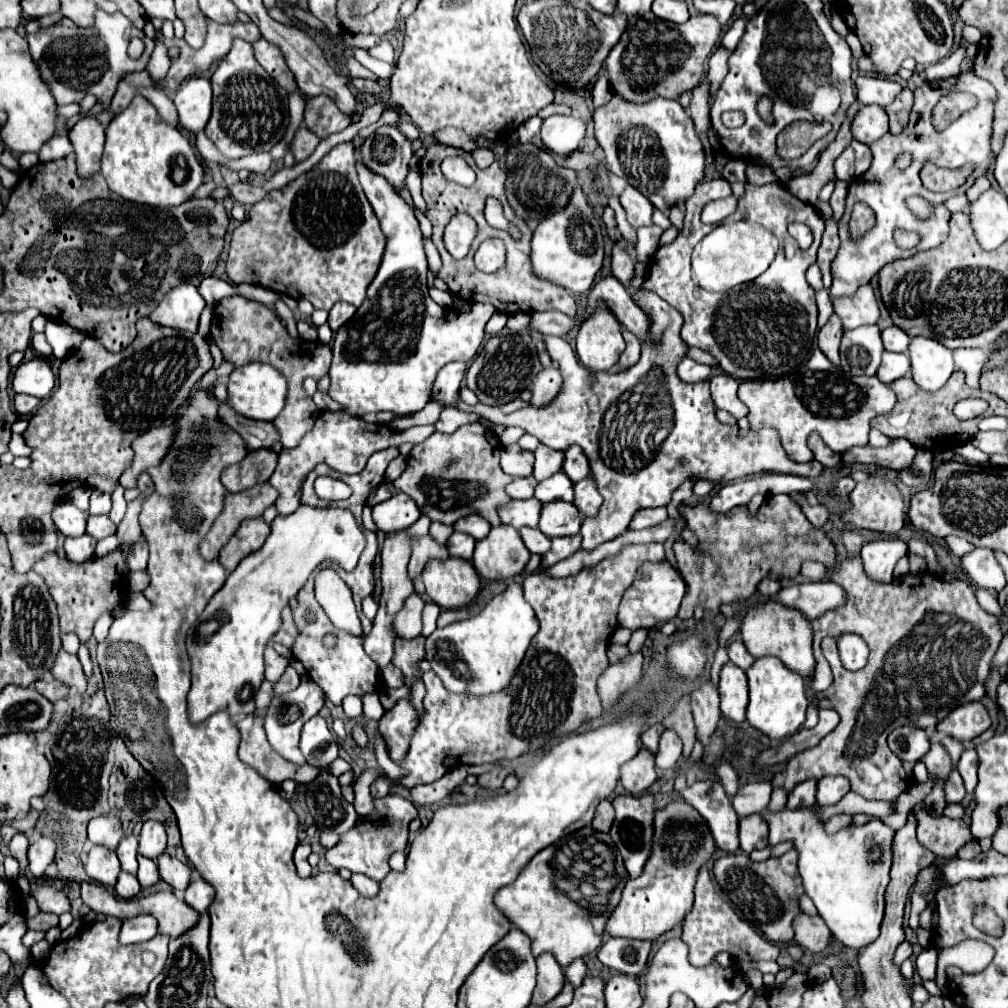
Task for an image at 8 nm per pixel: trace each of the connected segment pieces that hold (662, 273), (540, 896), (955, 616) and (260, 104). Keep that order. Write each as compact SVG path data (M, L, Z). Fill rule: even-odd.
M713 179L713 181L703 181L697 185L693 197L689 197L685 201L685 223L683 223L683 231L677 235L677 239L669 245L663 245L657 249L657 253L653 255L653 265L649 271L649 277L643 283L645 291L651 291L655 295L659 295L663 301L667 301L669 305L673 305L685 319L683 329L681 329L681 339L687 345L699 347L703 351L709 351L721 365L721 369L739 379L739 381L767 381L767 379L777 379L783 375L789 375L793 371L797 371L799 367L803 367L809 357L811 357L811 349L813 349L813 337L815 337L815 319L817 319L817 307L815 307L815 289L807 283L805 279L805 271L811 263L815 263L817 259L817 249L821 243L821 235L825 229L825 223L821 221L819 213L813 209L813 205L803 203L801 199L793 197L783 185L779 183L771 183L771 185L753 185L747 183L745 187L745 197L739 201L739 209L745 213L745 221L753 221L763 225L769 233L773 233L773 254L775 258L771 267L757 277L757 281L751 281L749 285L737 285L727 293L711 293L705 291L707 289L707 271L709 271L709 239L701 239L705 237L705 233L709 233L713 229L713 225L703 225L701 223L701 209L705 203L715 201L715 199L723 199L725 195L731 195L731 185L725 179ZM791 221L799 221L811 227L813 231L813 245L807 251L801 251L797 241L787 233L787 225ZM691 267L693 267L693 275L695 281L699 279L699 285L703 289L697 289L697 285L691 279Z
M535 857L523 867L523 871L519 873L519 877L511 883L511 885L505 885L501 887L497 893L495 893L495 905L507 915L507 919L517 927L521 929L525 935L529 935L531 943L533 943L533 955L541 955L545 951L551 951L557 959L557 963L561 967L567 967L569 963L573 963L575 959L581 959L589 953L593 953L599 945L601 945L601 939L603 939L603 927L605 927L605 921L609 917L609 909L583 909L579 903L571 901L565 893L557 891L553 887L553 877L555 877L555 869L553 865L535 865Z
M859 555L839 561L829 581L845 589L847 601L839 609L811 621L817 671L806 687L807 695L814 695L811 703L816 708L835 709L841 721L819 745L797 753L783 773L771 779L771 785L783 785L791 791L797 783L811 777L845 775L851 781L851 791L865 799L893 801L907 791L911 779L907 779L901 761L889 761L887 735L895 727L911 723L911 707L913 725L935 729L941 719L957 709L957 697L959 705L981 701L985 695L983 683L1003 633L997 617L979 607L973 589L963 581L945 583L931 573L907 573L891 583L877 583L867 577ZM841 633L857 633L869 645L871 659L863 671L851 673L841 665L835 641Z
M233 41L231 51L215 69L211 85L213 113L205 127L205 133L225 157L239 159L249 153L271 151L271 147L285 137L285 131L289 127L287 97L281 97L279 85L255 61L253 49L247 41Z

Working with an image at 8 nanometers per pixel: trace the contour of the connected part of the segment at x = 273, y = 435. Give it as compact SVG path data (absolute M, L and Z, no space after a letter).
M221 403L219 406L219 417L223 417L225 423L229 423L237 433L245 431L245 441L251 451L261 449L261 447L271 447L275 441L279 441L279 435L273 427L273 423L261 423L261 421L251 421L245 419L243 415L237 415L233 409Z

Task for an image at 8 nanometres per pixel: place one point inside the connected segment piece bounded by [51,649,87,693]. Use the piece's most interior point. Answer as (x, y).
(67, 668)

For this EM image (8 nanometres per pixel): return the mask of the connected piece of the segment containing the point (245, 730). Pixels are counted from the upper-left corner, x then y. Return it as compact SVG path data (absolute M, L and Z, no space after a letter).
M255 713L237 723L237 727L241 729L239 759L259 771L265 779L273 781L273 785L279 785L285 779L293 779L297 783L313 781L319 771L308 764L297 765L281 759L281 755L277 755L269 745L263 723L263 717Z

